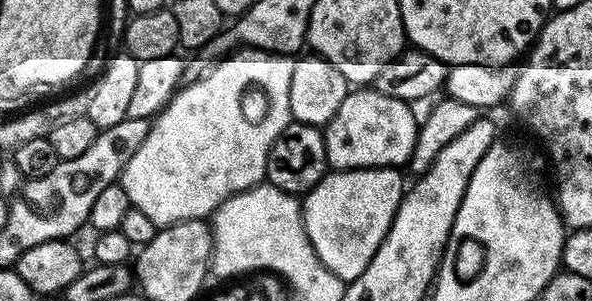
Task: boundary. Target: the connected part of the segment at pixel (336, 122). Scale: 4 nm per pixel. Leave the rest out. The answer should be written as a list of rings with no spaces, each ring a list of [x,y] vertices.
[[[356,88],[342,100],[338,112],[323,127],[324,143],[326,144],[326,156],[328,165],[332,170],[361,170],[362,168],[382,168],[394,166],[404,168],[409,165],[418,140],[421,123],[409,103],[398,100],[394,96],[386,96],[375,88]]]

